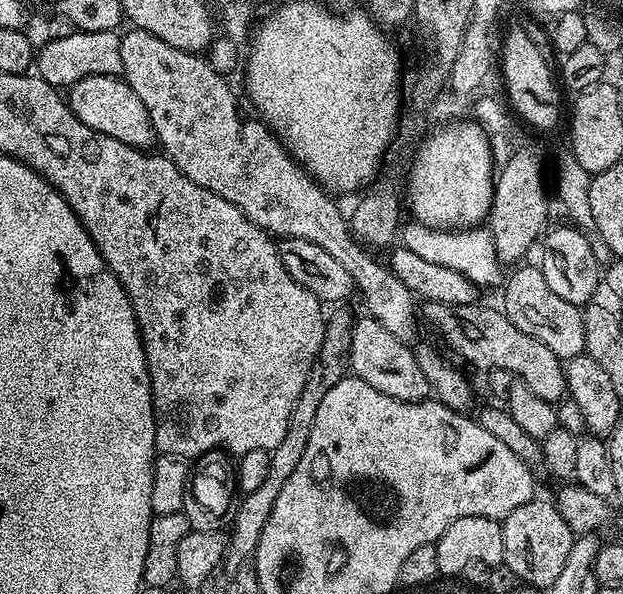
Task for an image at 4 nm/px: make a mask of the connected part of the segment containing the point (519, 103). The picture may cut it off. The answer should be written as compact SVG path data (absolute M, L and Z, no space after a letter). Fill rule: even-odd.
M510 27L503 33L503 45L498 59L499 71L504 71L504 88L512 108L528 124L536 128L552 128L560 120L560 92L557 77L548 69L544 52L532 41L524 28Z

